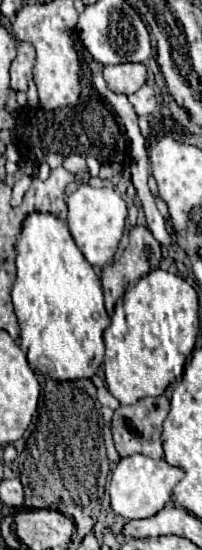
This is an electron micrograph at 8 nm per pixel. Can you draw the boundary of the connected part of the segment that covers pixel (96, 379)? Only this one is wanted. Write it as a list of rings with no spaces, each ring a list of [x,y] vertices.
[[[99,374],[93,376],[92,382],[97,388],[97,399],[99,402],[103,406],[108,406],[112,410],[116,410],[120,406],[120,403],[108,392]]]

